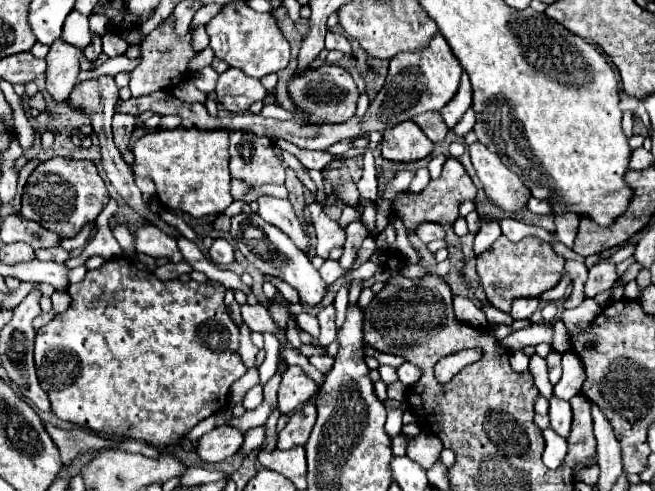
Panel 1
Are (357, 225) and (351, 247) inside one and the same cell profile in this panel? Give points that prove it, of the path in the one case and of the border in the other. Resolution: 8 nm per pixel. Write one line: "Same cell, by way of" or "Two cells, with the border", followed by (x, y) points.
Same cell, by way of (351, 236)

